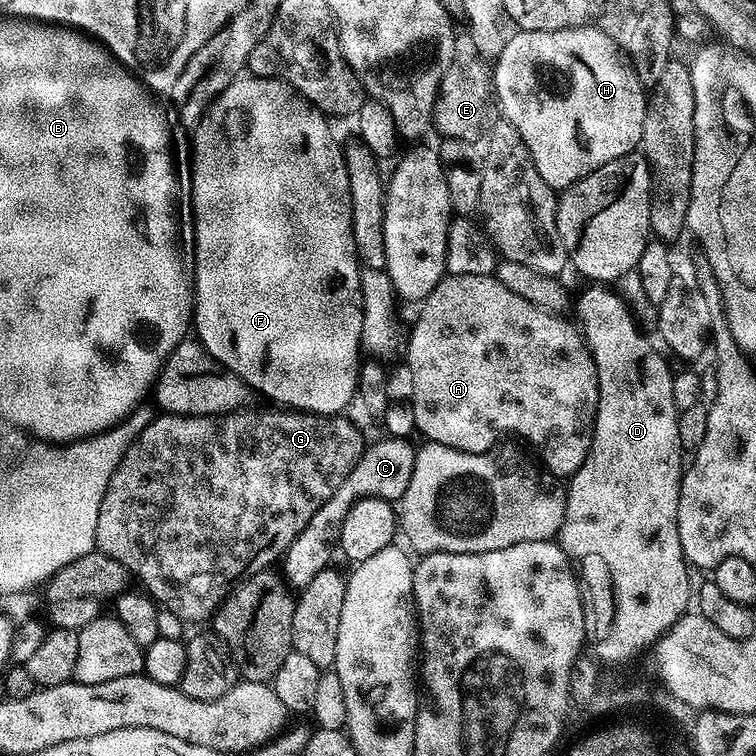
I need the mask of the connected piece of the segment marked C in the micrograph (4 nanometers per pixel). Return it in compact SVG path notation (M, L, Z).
M385 435L383 437L384 440L376 440L367 445L364 449L364 453L360 455L358 458L358 462L354 466L354 470L350 470L350 474L346 474L346 479L342 481L342 486L338 486L338 490L334 490L334 494L330 494L330 498L326 498L326 502L322 502L322 506L318 510L318 514L314 514L314 518L310 518L310 522L306 522L306 526L302 530L302 534L298 534L298 538L294 538L294 542L291 546L284 551L283 557L282 557L282 565L284 564L284 574L282 572L283 579L287 581L289 580L290 583L293 584L294 588L296 590L299 590L301 588L304 588L306 585L308 585L312 579L314 578L314 574L318 574L321 570L323 570L326 567L329 567L333 563L332 561L332 548L334 552L334 545L339 541L340 538L340 524L344 519L346 518L346 514L348 511L350 511L351 508L353 508L359 500L365 500L366 497L370 498L378 498L379 500L386 500L389 502L398 502L402 498L402 494L406 494L406 486L410 486L410 474L414 474L414 458L416 457L416 448L411 445L412 443L409 439L399 439L394 436Z

